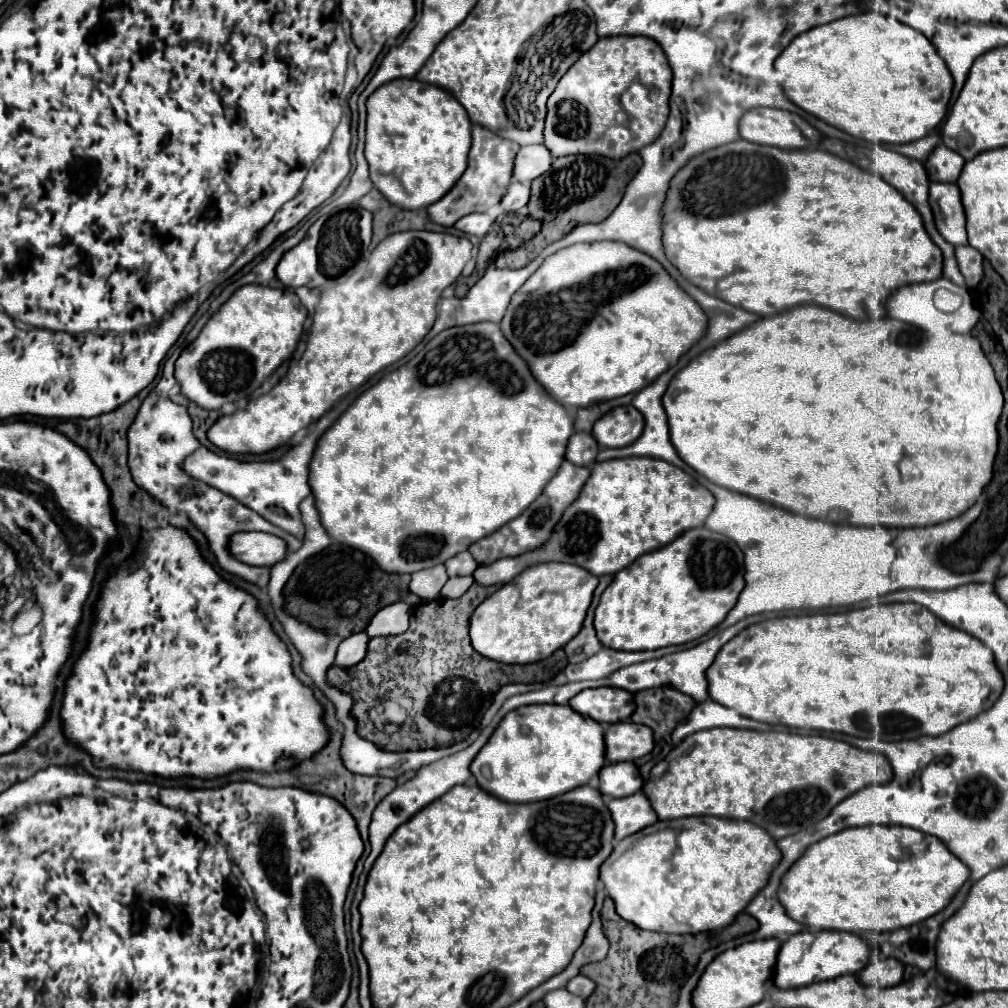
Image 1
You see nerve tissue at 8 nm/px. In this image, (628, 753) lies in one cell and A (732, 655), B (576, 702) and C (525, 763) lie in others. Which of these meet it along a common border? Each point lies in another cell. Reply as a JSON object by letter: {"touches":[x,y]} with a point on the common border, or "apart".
{"A":"apart","B":{"touches":[616,722]},"C":{"touches":[604,743]}}

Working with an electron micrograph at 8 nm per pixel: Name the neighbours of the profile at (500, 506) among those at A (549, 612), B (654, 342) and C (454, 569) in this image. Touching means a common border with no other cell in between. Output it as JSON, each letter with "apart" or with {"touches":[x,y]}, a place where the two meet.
{"A":"apart","B":{"touches":[530,370]},"C":{"touches":[455,555]}}

